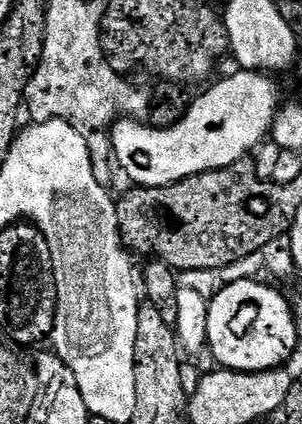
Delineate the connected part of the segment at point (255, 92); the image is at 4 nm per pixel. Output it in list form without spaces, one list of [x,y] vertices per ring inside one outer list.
[[[237,70],[234,76],[229,76],[226,80],[221,80],[218,84],[210,83],[205,93],[195,99],[188,105],[185,111],[185,115],[182,117],[177,124],[171,125],[169,128],[158,128],[150,126],[148,123],[140,120],[134,120],[132,118],[121,118],[113,124],[111,128],[111,134],[113,134],[113,152],[117,155],[117,160],[121,163],[121,168],[126,172],[127,175],[133,179],[134,185],[142,188],[158,188],[159,186],[167,186],[168,184],[174,184],[179,182],[183,178],[191,178],[195,174],[203,174],[204,172],[210,172],[211,170],[219,170],[220,168],[226,168],[231,166],[235,162],[246,159],[270,135],[271,127],[273,125],[273,118],[279,111],[279,103],[277,104],[277,88],[268,80],[268,75],[262,74],[257,70]]]

